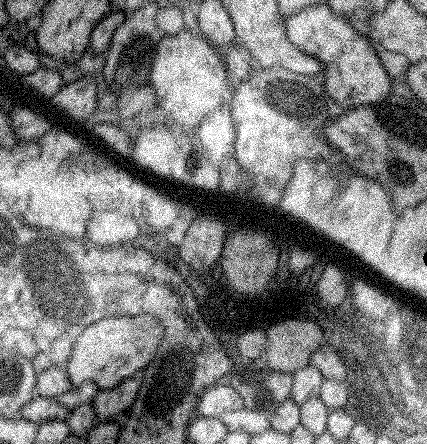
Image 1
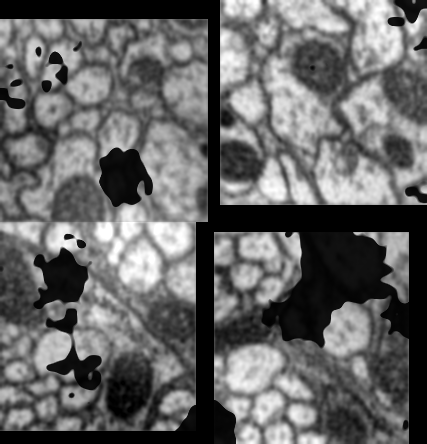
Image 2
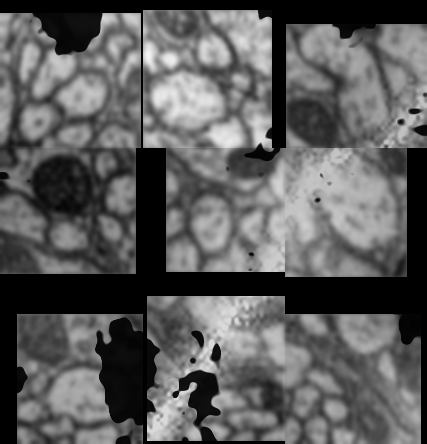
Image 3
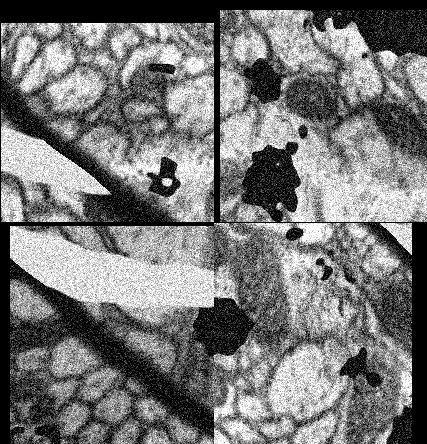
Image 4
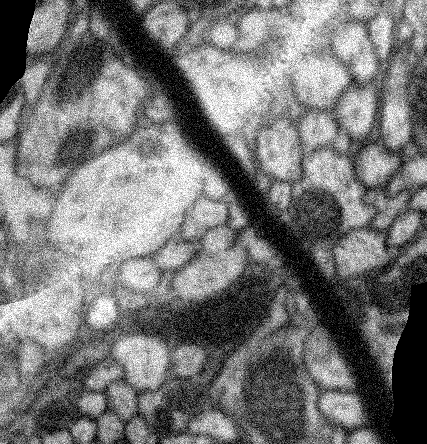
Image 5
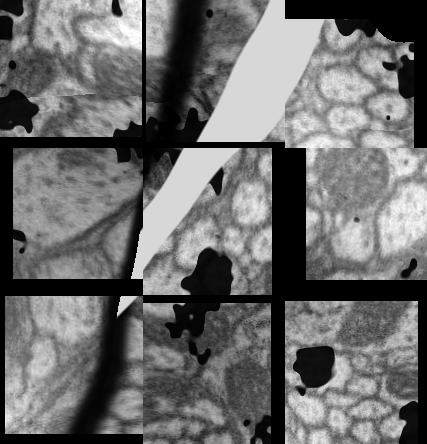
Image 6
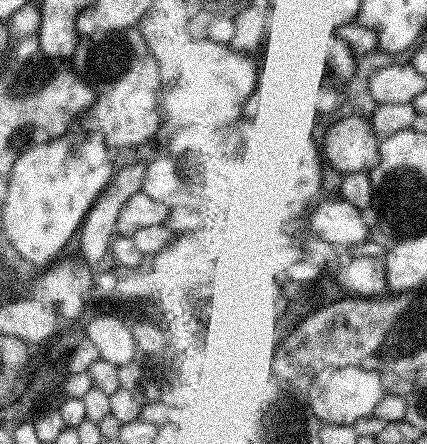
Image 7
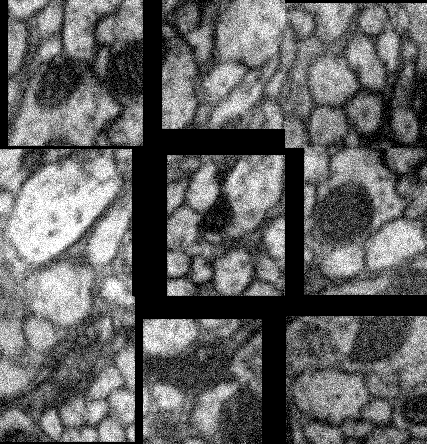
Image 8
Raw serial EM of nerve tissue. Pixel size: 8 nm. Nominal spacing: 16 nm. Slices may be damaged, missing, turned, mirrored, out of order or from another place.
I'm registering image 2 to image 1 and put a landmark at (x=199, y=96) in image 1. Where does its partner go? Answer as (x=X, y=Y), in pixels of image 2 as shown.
(x=225, y=72)

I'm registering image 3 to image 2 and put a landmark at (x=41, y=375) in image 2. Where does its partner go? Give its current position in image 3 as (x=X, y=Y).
(x=56, y=416)

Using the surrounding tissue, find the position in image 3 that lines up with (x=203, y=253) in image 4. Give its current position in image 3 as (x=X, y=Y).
(x=396, y=229)

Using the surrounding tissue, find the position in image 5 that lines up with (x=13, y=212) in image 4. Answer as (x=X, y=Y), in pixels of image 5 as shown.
(x=401, y=231)

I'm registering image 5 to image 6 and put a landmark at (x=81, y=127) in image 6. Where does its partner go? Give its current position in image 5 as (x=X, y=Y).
(x=160, y=105)

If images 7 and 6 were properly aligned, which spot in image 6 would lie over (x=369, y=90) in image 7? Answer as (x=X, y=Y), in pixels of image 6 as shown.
(x=319, y=88)

